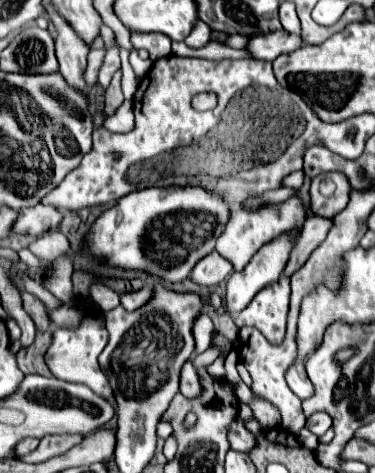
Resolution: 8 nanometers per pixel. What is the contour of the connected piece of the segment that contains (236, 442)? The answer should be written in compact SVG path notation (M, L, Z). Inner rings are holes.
M236 420L236 422L232 424L232 432L228 434L228 438L230 438L232 450L240 450L240 452L250 452L250 450L256 448L256 444L258 444L256 436L254 436L240 420Z

